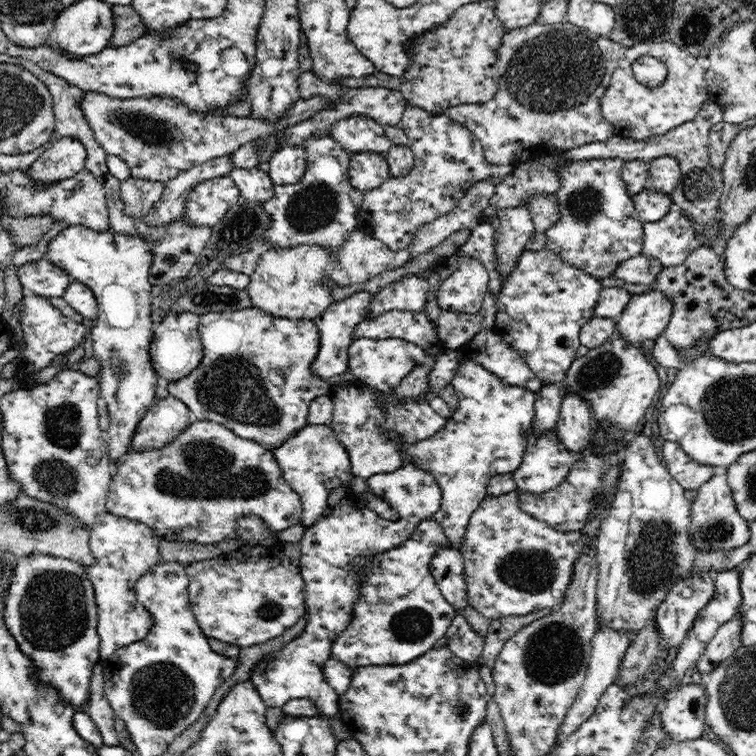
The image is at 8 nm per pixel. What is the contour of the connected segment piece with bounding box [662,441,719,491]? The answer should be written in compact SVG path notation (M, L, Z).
M675 441L664 442L662 455L663 465L668 468L668 473L686 490L697 491L719 471L712 464L696 462L685 452L683 444Z

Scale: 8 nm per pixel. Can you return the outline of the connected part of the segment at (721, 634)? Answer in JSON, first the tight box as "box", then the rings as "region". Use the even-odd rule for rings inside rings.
{"box":[697,612,741,674],"region":[[[736,612],[728,622],[716,630],[714,638],[705,646],[704,652],[697,658],[698,672],[704,674],[716,667],[726,656],[731,655],[741,645],[741,614]]]}

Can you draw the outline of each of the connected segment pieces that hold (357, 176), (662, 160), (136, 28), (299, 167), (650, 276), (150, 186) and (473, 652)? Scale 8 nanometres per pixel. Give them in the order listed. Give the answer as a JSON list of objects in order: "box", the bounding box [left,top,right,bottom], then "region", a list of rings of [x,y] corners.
[{"box":[347,152,389,193],"region":[[[375,152],[352,153],[347,176],[353,188],[366,193],[389,178],[389,166],[385,157]]]},{"box":[648,156,682,194],"region":[[[661,156],[648,160],[649,187],[661,193],[670,194],[679,184],[682,173],[679,162],[671,156]]]},{"box":[112,5,147,46],"region":[[[112,5],[116,20],[115,38],[112,46],[128,46],[147,32],[145,19],[130,5]]]},{"box":[267,146,305,184],"region":[[[281,146],[270,154],[267,174],[275,184],[298,182],[305,170],[305,148],[303,146]]]},{"box":[614,254,664,284],"region":[[[638,254],[634,258],[628,258],[620,266],[614,278],[620,278],[624,282],[632,284],[654,284],[657,274],[664,268],[659,260]]]},{"box":[120,178,164,218],"region":[[[130,178],[120,183],[124,212],[142,218],[156,204],[164,192],[163,182]]]},{"box":[447,615,485,662],"region":[[[456,615],[448,627],[447,646],[458,657],[470,662],[478,662],[483,653],[485,637],[481,637],[468,624],[464,616]]]}]

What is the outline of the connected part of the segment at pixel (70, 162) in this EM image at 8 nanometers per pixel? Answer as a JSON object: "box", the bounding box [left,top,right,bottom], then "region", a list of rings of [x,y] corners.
{"box":[26,137,85,185],"region":[[[62,137],[51,142],[26,169],[36,179],[36,183],[45,185],[50,181],[72,178],[77,171],[85,168],[85,162],[84,145],[78,139]]]}

